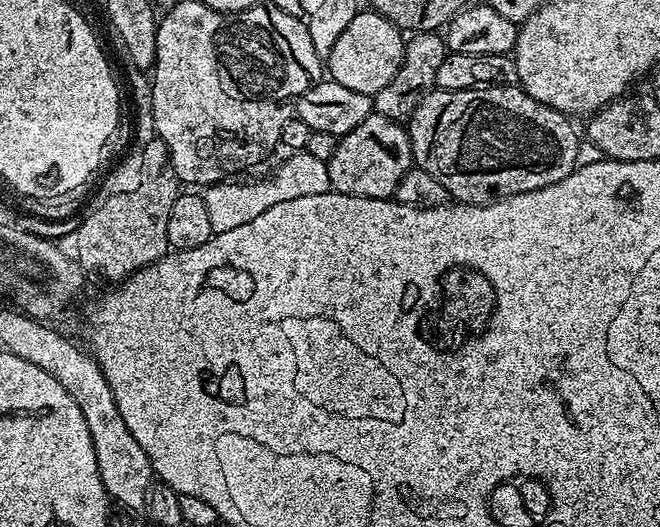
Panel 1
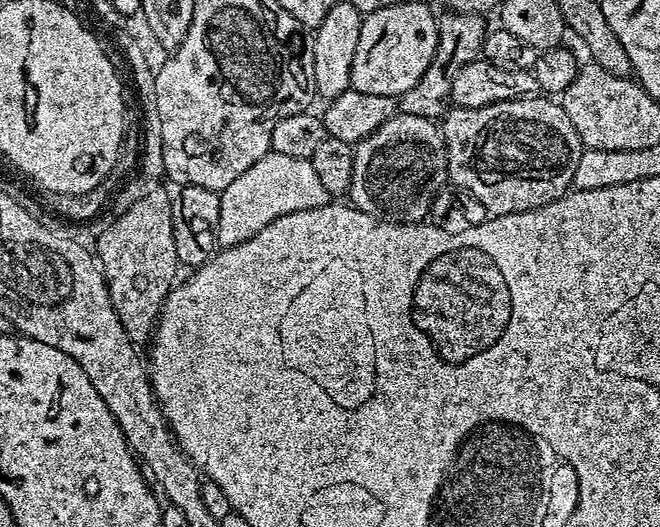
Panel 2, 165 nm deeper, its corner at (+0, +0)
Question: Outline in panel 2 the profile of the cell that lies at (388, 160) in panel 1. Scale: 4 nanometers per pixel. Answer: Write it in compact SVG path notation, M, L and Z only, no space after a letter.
M399 114L390 117L374 134L370 134L353 147L354 170L350 186L346 193L353 208L368 212L371 216L381 218L395 217L395 212L408 212L416 204L420 191L428 184L428 179L435 174L444 182L448 180L448 166L444 159L444 138L436 120L418 118L414 114Z

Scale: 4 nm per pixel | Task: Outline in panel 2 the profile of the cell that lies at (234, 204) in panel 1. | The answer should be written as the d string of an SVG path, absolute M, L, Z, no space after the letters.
M269 151L246 174L238 174L220 193L216 243L221 249L233 248L258 234L270 222L284 214L320 208L329 203L328 191L322 186L311 160L289 158L287 154Z

